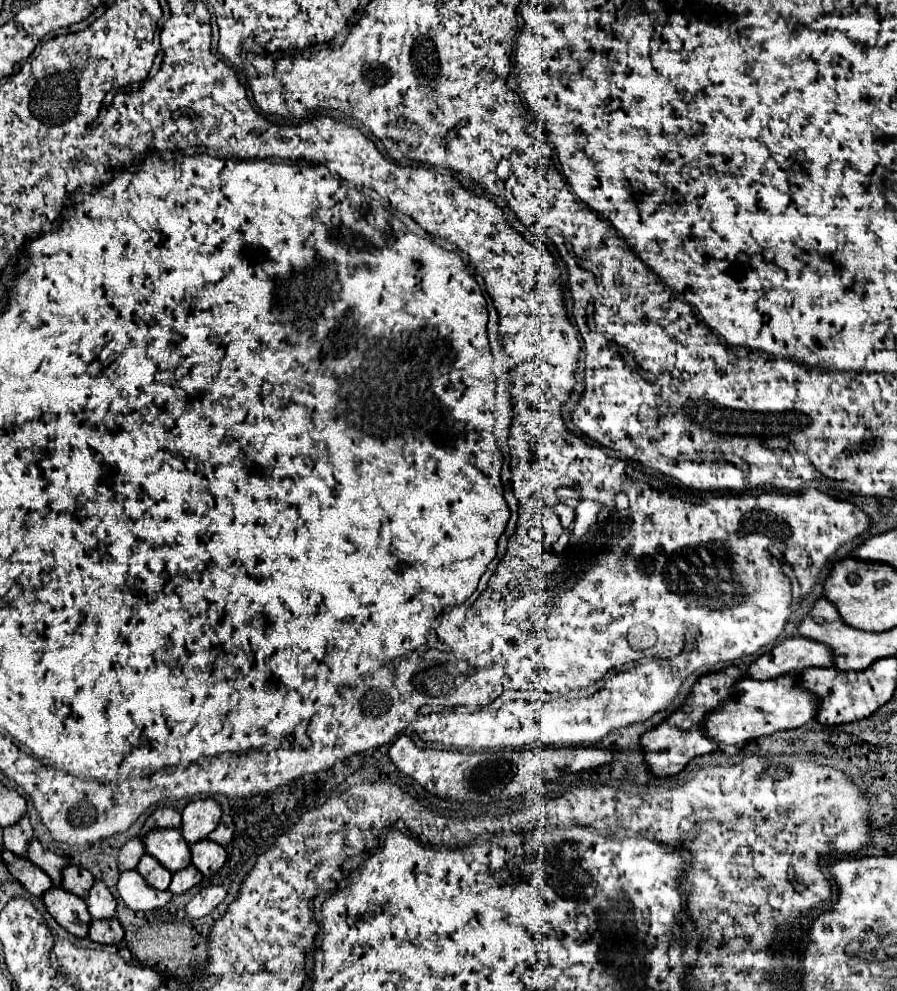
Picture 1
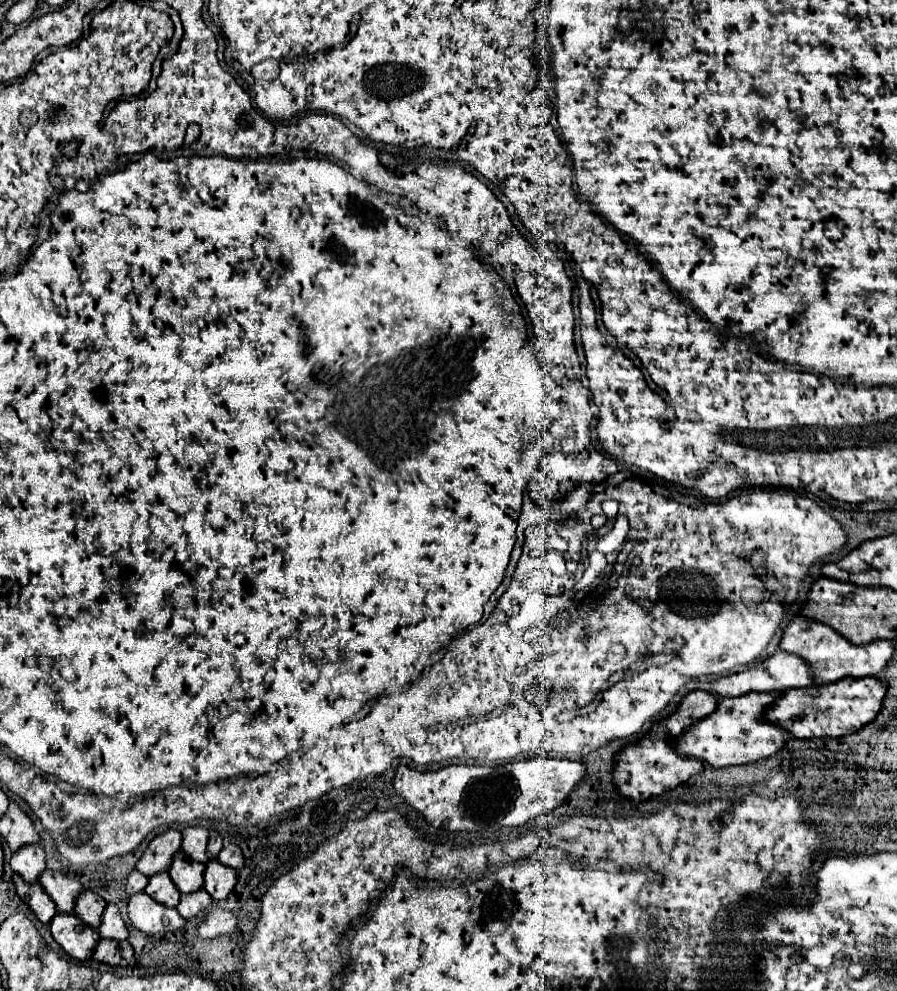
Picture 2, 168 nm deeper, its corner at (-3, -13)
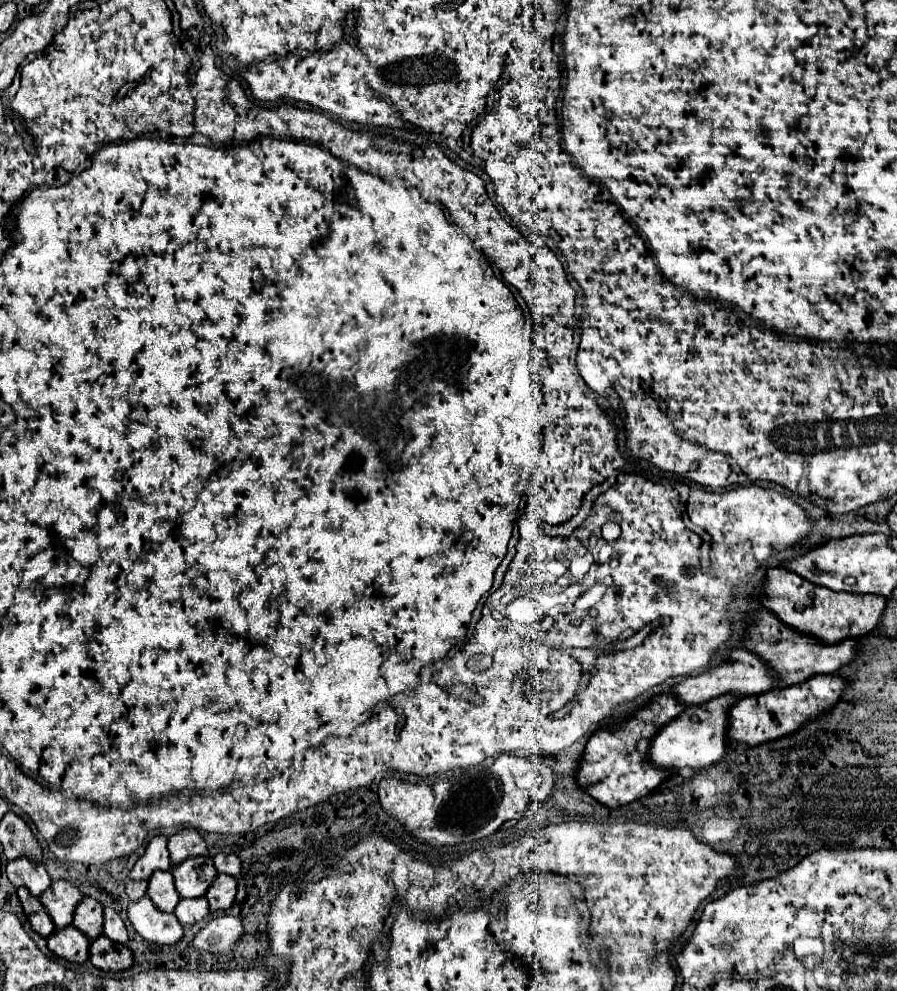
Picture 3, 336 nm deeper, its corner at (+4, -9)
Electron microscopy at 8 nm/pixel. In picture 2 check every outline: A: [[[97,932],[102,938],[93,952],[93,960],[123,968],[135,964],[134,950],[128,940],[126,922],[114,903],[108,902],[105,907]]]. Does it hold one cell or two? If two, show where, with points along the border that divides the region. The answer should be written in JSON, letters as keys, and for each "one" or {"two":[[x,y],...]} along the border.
{"A":{"two":[[102,938],[115,939],[127,940]]}}

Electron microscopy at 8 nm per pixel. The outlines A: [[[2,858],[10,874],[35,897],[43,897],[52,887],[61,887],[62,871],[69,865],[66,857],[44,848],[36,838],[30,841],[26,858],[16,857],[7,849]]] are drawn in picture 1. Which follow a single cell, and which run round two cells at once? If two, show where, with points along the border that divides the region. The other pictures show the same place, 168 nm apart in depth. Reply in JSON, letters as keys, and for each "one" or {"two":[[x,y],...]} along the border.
{"A":{"two":[[27,857],[29,861],[37,865],[47,875],[53,886]]}}

